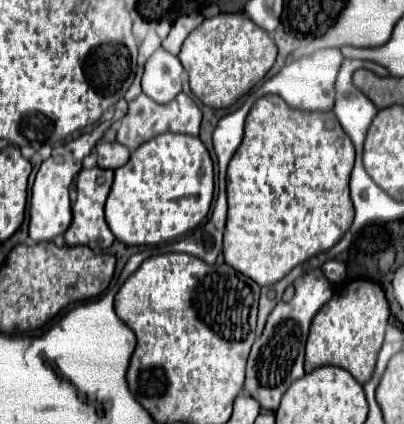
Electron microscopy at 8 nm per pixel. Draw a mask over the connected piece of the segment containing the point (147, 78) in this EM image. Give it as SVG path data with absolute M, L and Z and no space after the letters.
M159 48L145 64L143 72L143 92L159 102L167 104L181 92L183 66L177 56Z

